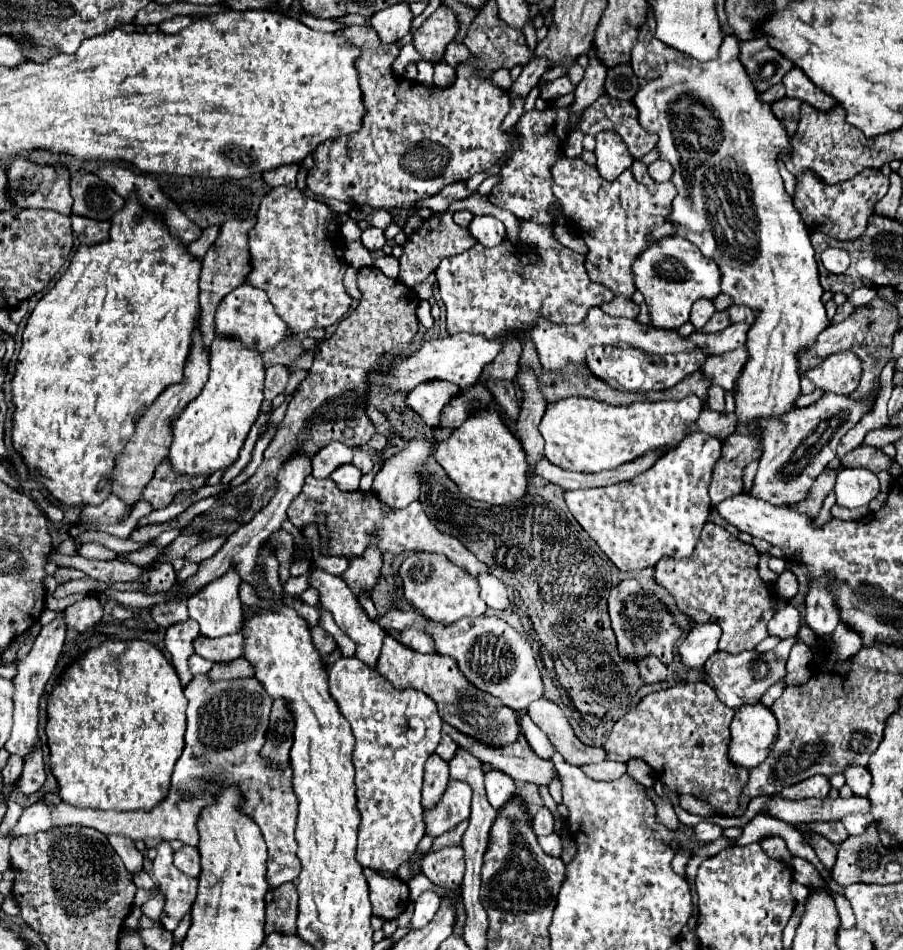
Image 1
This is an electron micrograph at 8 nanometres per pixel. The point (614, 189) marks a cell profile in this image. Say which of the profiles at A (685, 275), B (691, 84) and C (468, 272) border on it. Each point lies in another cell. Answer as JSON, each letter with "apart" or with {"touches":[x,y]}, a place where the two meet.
{"A":{"touches":[645,250]},"B":{"touches":[671,208]},"C":{"touches":[593,280]}}

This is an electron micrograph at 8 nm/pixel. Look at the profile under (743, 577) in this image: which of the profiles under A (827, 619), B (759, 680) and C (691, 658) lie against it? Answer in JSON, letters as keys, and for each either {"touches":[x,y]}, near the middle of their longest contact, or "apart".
{"A":"apart","B":{"touches":[734,653]},"C":{"touches":[719,629]}}

